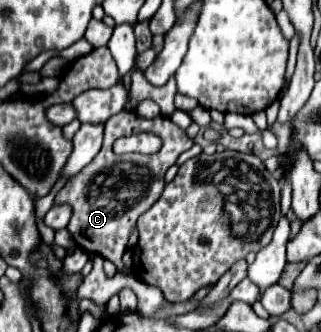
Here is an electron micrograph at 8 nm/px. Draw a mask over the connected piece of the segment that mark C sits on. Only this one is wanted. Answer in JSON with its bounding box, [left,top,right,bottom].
[54,111,194,275]

